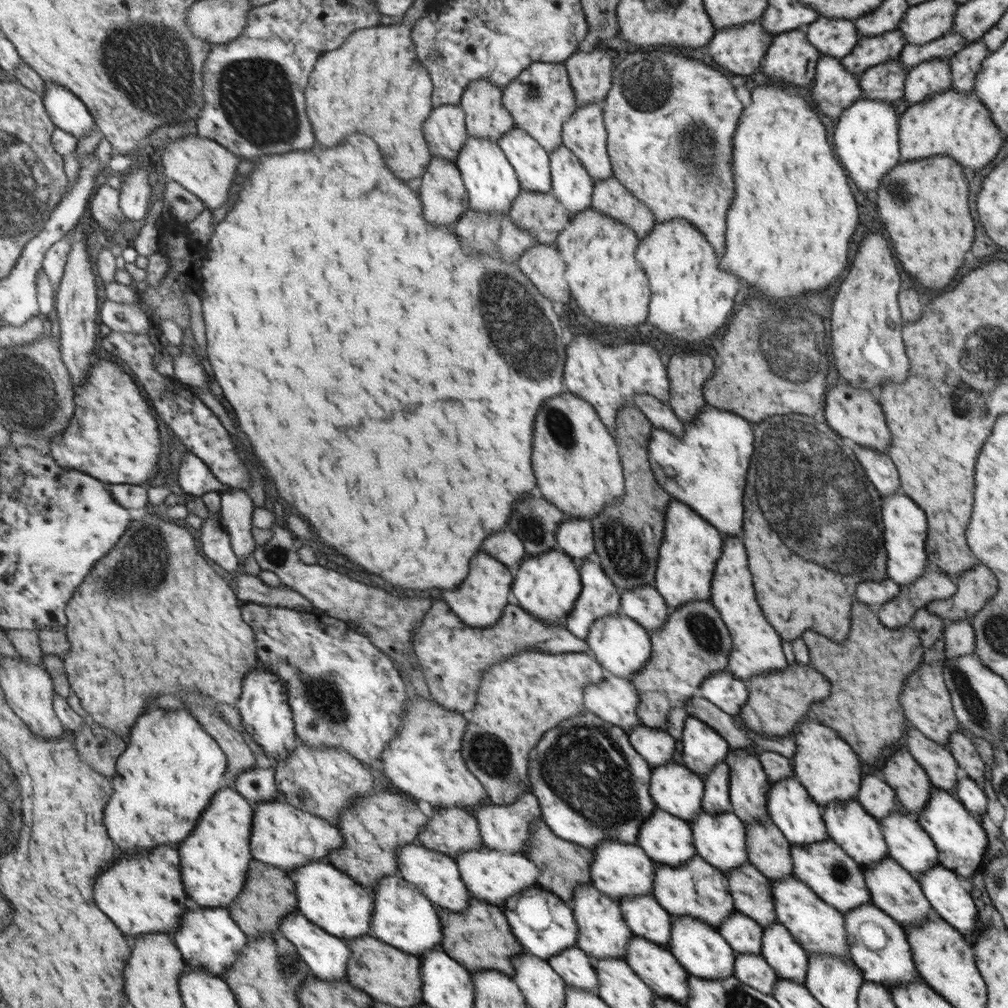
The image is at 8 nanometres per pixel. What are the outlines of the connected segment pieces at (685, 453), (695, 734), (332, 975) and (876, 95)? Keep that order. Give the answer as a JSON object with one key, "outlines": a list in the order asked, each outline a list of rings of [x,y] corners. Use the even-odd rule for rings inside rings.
{"outlines":[[[[706,404],[696,417],[683,425],[683,432],[678,437],[662,428],[653,427],[652,436],[648,440],[648,457],[656,473],[656,480],[665,487],[671,499],[685,503],[705,522],[715,526],[719,532],[725,532],[725,536],[735,536],[741,532],[741,494],[745,488],[745,470],[753,452],[752,422],[749,424],[725,409]]],[[[691,716],[684,719],[678,749],[682,764],[701,780],[717,763],[724,762],[724,756],[729,751],[728,743],[720,733]]],[[[297,911],[284,916],[279,932],[293,942],[300,952],[302,960],[312,968],[315,976],[326,981],[347,980],[348,962],[352,955],[352,949],[349,948],[347,941],[333,936],[333,933],[327,932],[303,913]]],[[[887,60],[866,68],[859,74],[858,79],[862,88],[860,99],[877,99],[892,103],[893,100],[903,98],[908,69],[902,67],[899,60]]]]}

